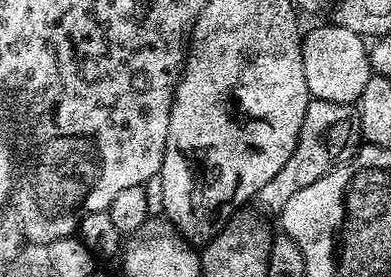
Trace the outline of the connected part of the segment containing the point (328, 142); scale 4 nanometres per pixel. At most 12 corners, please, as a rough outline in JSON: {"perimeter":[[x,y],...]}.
{"perimeter":[[310,98],[295,153],[259,189],[262,212],[348,161],[361,142],[350,104]]}

